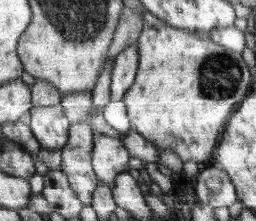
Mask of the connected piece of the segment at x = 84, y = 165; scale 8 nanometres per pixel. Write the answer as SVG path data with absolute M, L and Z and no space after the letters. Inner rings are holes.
M75 123L70 127L68 145L62 150L62 170L84 205L92 205L100 183L92 163L94 135L90 123Z

